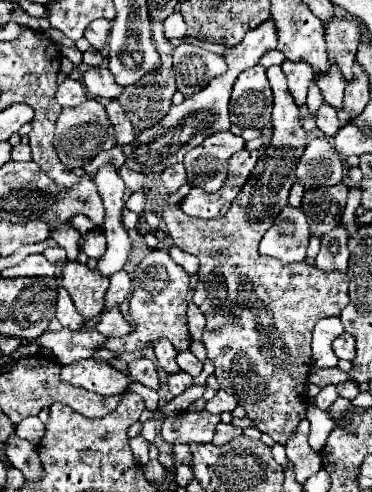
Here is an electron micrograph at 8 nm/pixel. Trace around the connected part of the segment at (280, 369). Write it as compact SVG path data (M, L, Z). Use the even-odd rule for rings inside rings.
M281 66L267 68L267 78L273 90L273 140L267 152L261 156L257 166L253 168L249 180L233 200L229 212L221 218L201 220L187 216L179 204L163 204L163 220L167 224L167 232L173 238L175 246L199 258L199 282L195 286L193 302L203 312L207 326L203 330L203 344L207 348L207 358L215 364L215 376L219 386L237 396L241 408L245 408L247 418L255 422L255 426L269 434L275 442L285 444L291 432L297 428L299 420L305 418L305 384L311 370L311 332L313 326L327 316L339 316L341 310L349 304L347 286L349 276L341 270L323 272L307 262L283 264L275 258L265 258L257 252L259 238L265 234L269 224L277 218L281 208L287 206L289 190L295 182L297 160L305 152L307 132L301 126L299 106L293 102L293 96L287 88L285 72Z

